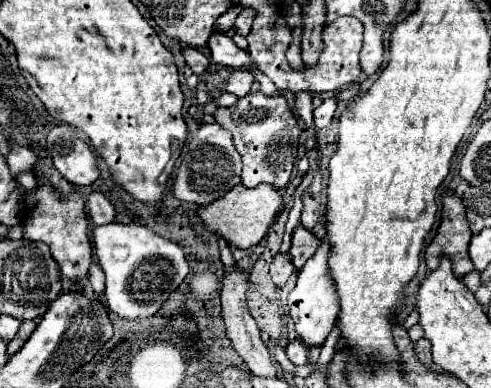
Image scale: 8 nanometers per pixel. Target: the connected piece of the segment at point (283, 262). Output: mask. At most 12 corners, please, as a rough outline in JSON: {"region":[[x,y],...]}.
{"region":[[278,253],[270,263],[270,277],[284,287],[296,271],[290,253]]}

